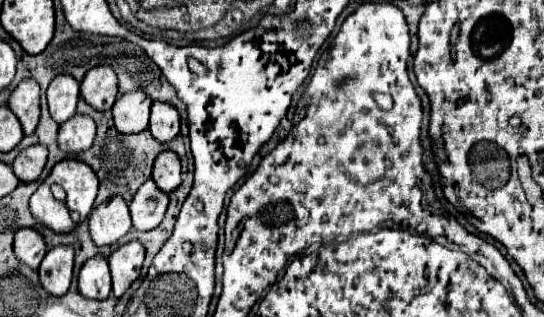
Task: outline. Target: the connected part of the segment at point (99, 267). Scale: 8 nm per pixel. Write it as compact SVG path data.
M102 254L92 256L80 270L78 288L86 298L106 298L112 292L112 278L108 268L108 258Z

